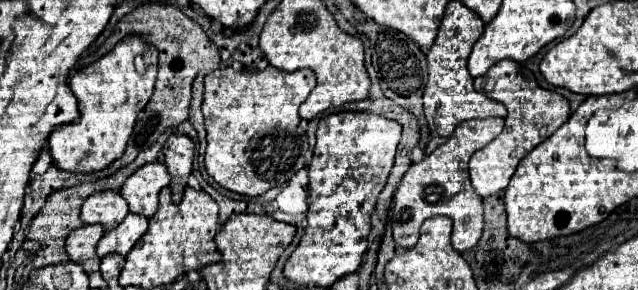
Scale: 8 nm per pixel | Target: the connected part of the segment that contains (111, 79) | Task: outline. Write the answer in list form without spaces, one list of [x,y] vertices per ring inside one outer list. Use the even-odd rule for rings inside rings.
[[[128,37],[94,65],[74,73],[70,77],[70,89],[78,99],[80,119],[72,125],[62,125],[60,129],[52,131],[48,139],[52,163],[62,171],[88,173],[102,171],[112,161],[120,159],[126,151],[136,117],[146,107],[154,91],[156,69],[158,51],[152,45],[146,45],[142,37]],[[138,55],[144,59],[144,73],[136,71]]]

